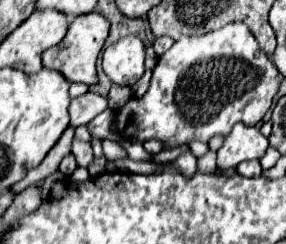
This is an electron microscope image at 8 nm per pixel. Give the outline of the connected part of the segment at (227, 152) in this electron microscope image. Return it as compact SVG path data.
M238 123L224 139L224 145L218 149L218 169L224 171L248 159L262 159L266 149L268 139L260 133L256 125L248 127L244 123Z

